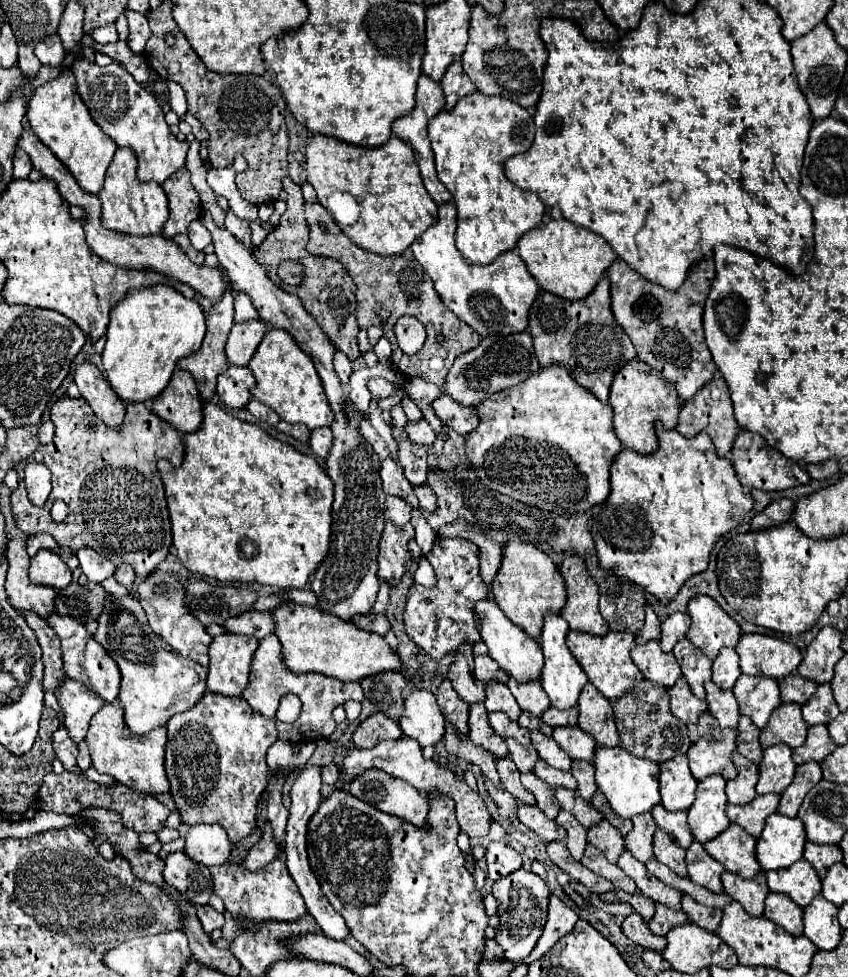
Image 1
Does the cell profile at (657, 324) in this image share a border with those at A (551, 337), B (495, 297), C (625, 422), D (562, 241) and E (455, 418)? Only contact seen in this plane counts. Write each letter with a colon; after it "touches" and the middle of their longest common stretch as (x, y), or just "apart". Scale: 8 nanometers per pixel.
A: touches (617, 319)
B: apart
C: touches (663, 376)
D: touches (610, 264)
E: apart

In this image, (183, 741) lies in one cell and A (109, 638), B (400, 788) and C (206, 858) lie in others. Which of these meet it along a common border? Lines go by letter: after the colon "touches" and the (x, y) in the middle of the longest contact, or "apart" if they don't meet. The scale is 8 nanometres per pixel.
A: touches (186, 710)
B: apart
C: touches (218, 825)

